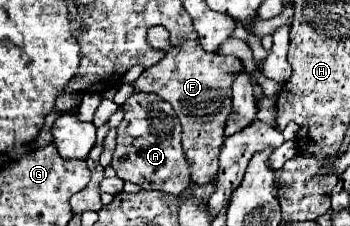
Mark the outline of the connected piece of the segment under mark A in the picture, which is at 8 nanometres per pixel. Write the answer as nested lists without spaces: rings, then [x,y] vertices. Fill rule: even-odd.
[[[132,93],[122,105],[122,111],[124,111],[124,119],[120,121],[116,129],[118,131],[116,149],[112,157],[112,167],[116,169],[116,175],[124,181],[140,185],[142,189],[156,189],[164,193],[182,193],[184,189],[188,189],[192,181],[190,181],[188,163],[182,153],[182,145],[180,145],[180,119],[176,111],[172,109],[172,105],[152,93]]]

